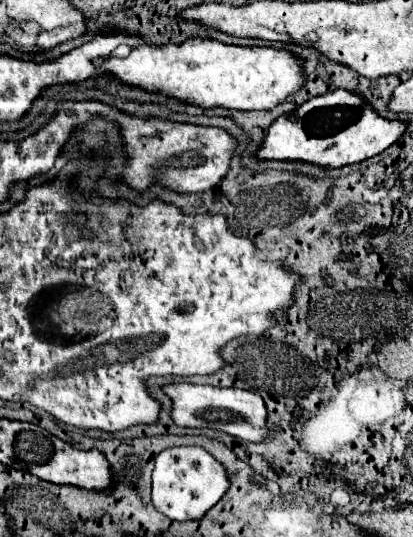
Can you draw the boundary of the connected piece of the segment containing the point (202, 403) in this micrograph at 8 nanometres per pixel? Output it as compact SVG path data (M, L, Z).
M170 384L164 392L172 398L172 420L186 428L214 428L246 442L264 442L274 430L268 426L268 410L262 398L240 388L218 388L198 384Z

